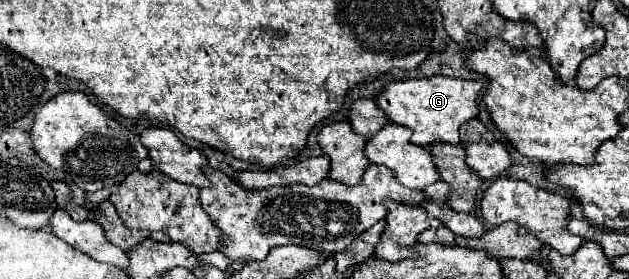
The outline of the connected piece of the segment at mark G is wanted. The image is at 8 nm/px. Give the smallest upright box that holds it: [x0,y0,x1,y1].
[377,76,483,146]

